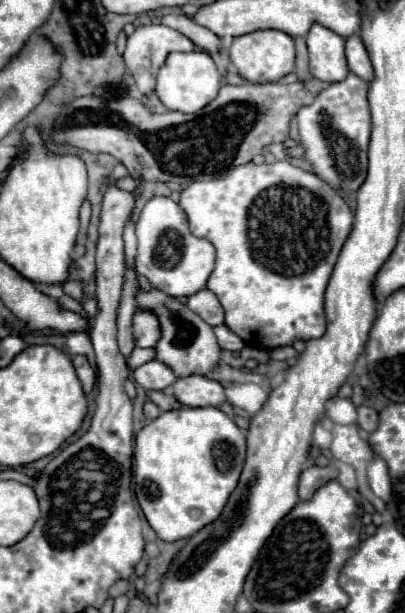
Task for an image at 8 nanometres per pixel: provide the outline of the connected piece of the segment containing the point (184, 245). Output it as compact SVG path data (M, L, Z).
M153 197L145 203L137 223L137 275L147 277L147 281L169 293L171 297L191 297L201 291L215 265L215 249L209 241L191 235L187 227L185 211L169 197Z

